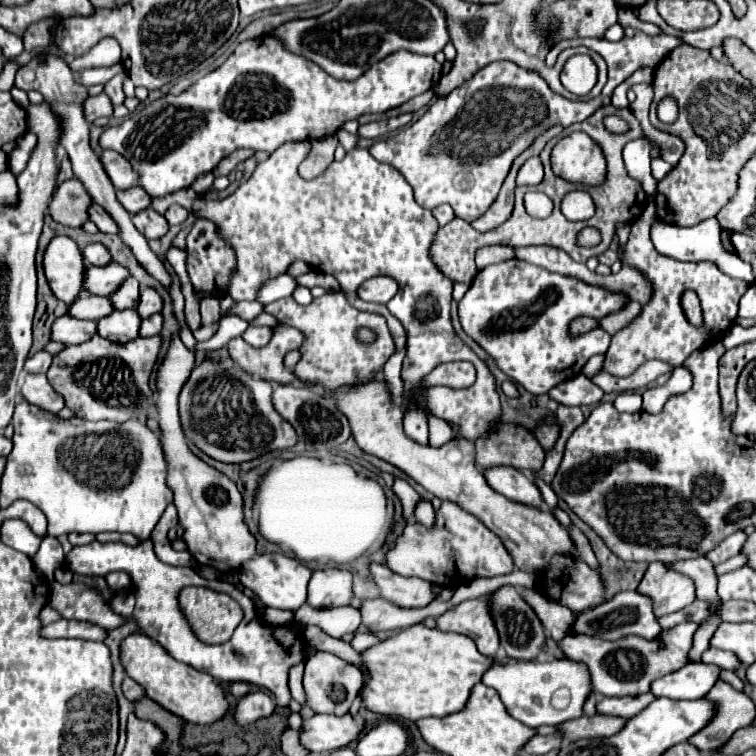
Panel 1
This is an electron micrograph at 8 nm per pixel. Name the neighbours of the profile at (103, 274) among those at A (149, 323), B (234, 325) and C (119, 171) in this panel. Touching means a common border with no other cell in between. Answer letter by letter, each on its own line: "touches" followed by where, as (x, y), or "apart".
A: apart
B: apart
C: apart

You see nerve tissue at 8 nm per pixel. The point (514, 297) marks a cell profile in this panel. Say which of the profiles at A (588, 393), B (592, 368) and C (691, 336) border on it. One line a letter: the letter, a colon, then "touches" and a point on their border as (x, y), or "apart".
A: touches (563, 381)
B: touches (589, 358)
C: touches (608, 344)

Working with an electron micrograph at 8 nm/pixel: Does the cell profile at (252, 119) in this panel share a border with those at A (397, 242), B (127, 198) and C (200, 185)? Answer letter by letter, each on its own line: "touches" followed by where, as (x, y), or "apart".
A: touches (287, 142)
B: touches (144, 190)
C: touches (199, 175)

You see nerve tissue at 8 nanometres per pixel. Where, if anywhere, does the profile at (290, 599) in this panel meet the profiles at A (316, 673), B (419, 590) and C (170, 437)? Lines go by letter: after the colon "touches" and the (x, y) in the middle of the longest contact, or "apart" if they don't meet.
A: apart
B: apart
C: touches (246, 562)

